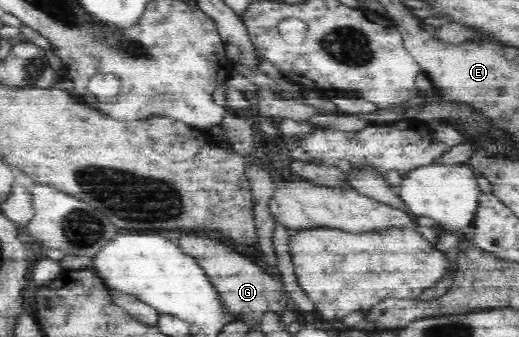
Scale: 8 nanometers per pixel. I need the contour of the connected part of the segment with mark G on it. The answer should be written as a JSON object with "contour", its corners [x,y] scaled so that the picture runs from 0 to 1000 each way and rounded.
{"contour":[[[358,691],[358,697],[347,697],[343,721],[347,721],[347,739],[358,745],[358,757],[374,757],[382,780],[389,780],[387,789],[395,795],[395,807],[426,866],[426,884],[434,890],[435,911],[441,911],[443,923],[457,926],[457,935],[466,935],[466,947],[493,953],[505,935],[505,923],[513,923],[516,911],[532,923],[549,917],[555,875],[549,861],[543,864],[547,852],[538,822],[509,810],[505,789],[486,774],[482,763],[455,751],[432,715],[420,715],[397,697],[378,703]]]}

